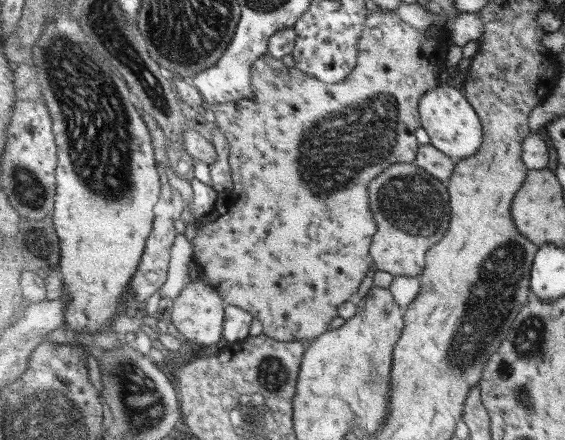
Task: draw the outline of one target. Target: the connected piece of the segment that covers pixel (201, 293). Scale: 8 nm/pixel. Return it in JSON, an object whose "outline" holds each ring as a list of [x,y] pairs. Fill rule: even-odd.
{"outline":[[[198,279],[191,281],[179,297],[173,299],[171,321],[186,339],[200,345],[215,345],[224,337],[226,306],[224,299],[214,286]]]}

